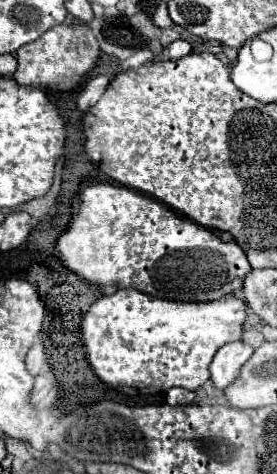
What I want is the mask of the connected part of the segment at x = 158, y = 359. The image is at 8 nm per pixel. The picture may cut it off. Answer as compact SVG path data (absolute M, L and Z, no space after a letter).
M117 290L113 296L101 296L97 302L91 304L91 308L83 314L83 322L81 322L81 338L83 338L83 346L85 350L89 350L89 364L93 366L95 374L105 382L109 384L111 388L123 392L123 394L129 394L129 396L135 396L135 394L157 394L157 392L167 392L169 388L187 388L187 390L197 390L199 386L203 386L207 382L207 374L209 374L209 364L215 356L215 352L227 344L227 342L235 342L235 340L241 340L241 330L243 330L243 322L247 318L247 312L245 312L245 302L241 298L235 298L235 296L225 296L223 300L219 302L207 302L207 304L191 304L191 302L167 302L167 300L157 300L157 298L151 298L139 290Z

